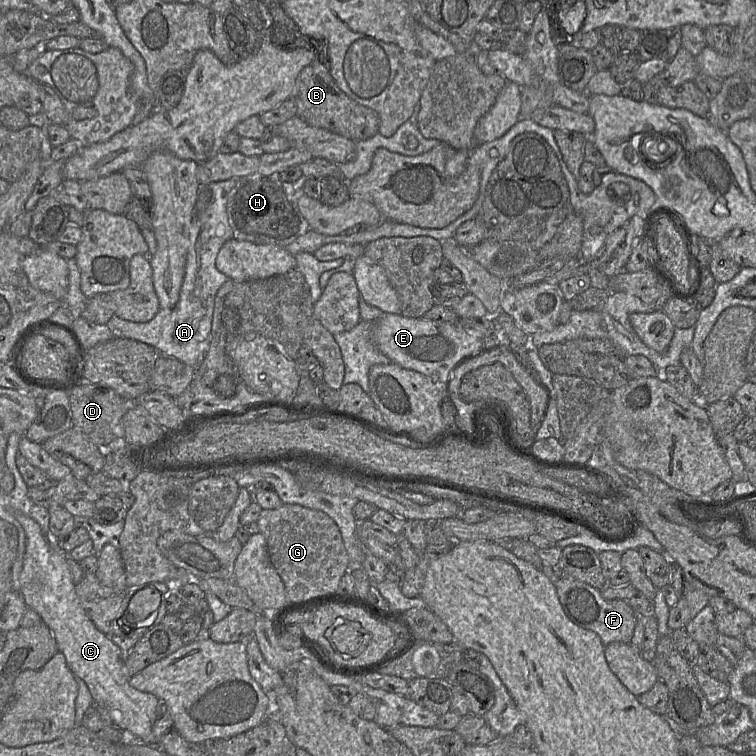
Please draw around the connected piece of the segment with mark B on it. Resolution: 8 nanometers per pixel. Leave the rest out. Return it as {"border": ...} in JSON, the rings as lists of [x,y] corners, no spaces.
{"border":[[[315,54],[315,62],[304,67],[295,83],[295,88],[293,90],[293,96],[289,99],[293,99],[297,106],[297,116],[299,116],[307,124],[327,129],[333,133],[339,134],[345,138],[351,139],[353,141],[365,140],[374,136],[379,129],[380,118],[378,113],[364,105],[357,103],[348,97],[336,84],[333,77],[329,73],[325,65],[319,64]]]}

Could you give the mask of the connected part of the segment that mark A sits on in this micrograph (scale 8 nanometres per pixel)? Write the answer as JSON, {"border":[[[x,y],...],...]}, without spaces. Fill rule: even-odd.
{"border":[[[233,177],[233,178],[225,180],[225,181],[214,182],[214,183],[211,183],[207,186],[201,186],[201,187],[209,187],[209,189],[212,192],[212,202],[204,210],[203,213],[196,213],[196,208],[194,208],[194,217],[193,217],[191,227],[190,227],[190,231],[189,231],[189,247],[188,247],[187,260],[186,260],[186,265],[185,265],[185,276],[184,276],[184,280],[183,280],[183,283],[182,283],[182,286],[181,286],[180,297],[179,297],[178,303],[176,304],[176,306],[173,309],[170,309],[170,310],[160,309],[159,312],[155,315],[155,317],[152,320],[150,320],[149,322],[146,322],[146,323],[130,322],[130,321],[127,321],[127,320],[123,320],[116,315],[113,315],[111,317],[111,319],[107,322],[107,326],[108,326],[108,328],[110,328],[114,332],[115,336],[121,336],[121,337],[124,337],[126,339],[138,341],[138,342],[144,343],[146,345],[149,345],[149,346],[155,348],[161,355],[174,357],[174,358],[178,359],[179,361],[181,361],[181,362],[185,363],[186,365],[191,366],[193,368],[197,368],[202,363],[202,361],[205,358],[206,353],[209,350],[209,346],[210,346],[211,323],[212,323],[212,316],[213,316],[213,309],[214,309],[216,294],[217,294],[218,290],[220,289],[220,287],[226,281],[230,280],[230,278],[228,278],[227,276],[225,276],[224,274],[219,272],[217,270],[216,266],[215,266],[216,257],[217,257],[221,247],[224,245],[225,242],[234,238],[233,231],[232,231],[229,223],[228,223],[227,204],[228,204],[228,200],[230,198],[230,195],[240,186],[240,184],[242,182],[244,182],[244,179]]]}

